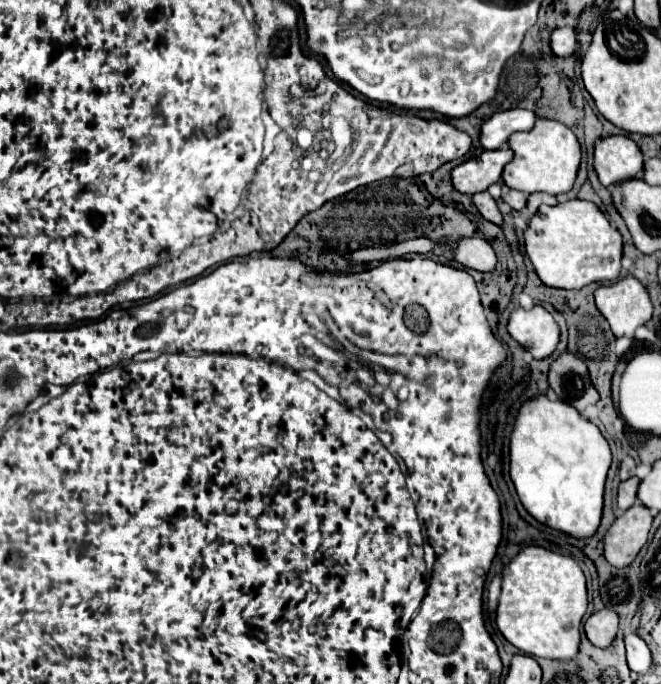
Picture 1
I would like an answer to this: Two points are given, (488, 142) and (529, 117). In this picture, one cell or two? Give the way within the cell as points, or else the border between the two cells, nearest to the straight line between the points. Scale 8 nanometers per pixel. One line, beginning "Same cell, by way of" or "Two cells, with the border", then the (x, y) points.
Same cell, by way of (508, 128)

